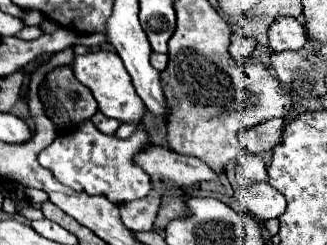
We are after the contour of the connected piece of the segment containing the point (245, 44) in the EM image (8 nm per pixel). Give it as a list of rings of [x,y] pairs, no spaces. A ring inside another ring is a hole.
[[[243,37],[240,40],[232,40],[230,53],[232,53],[232,57],[234,57],[238,63],[244,63],[244,60],[251,56],[255,48],[256,41],[253,38]]]

